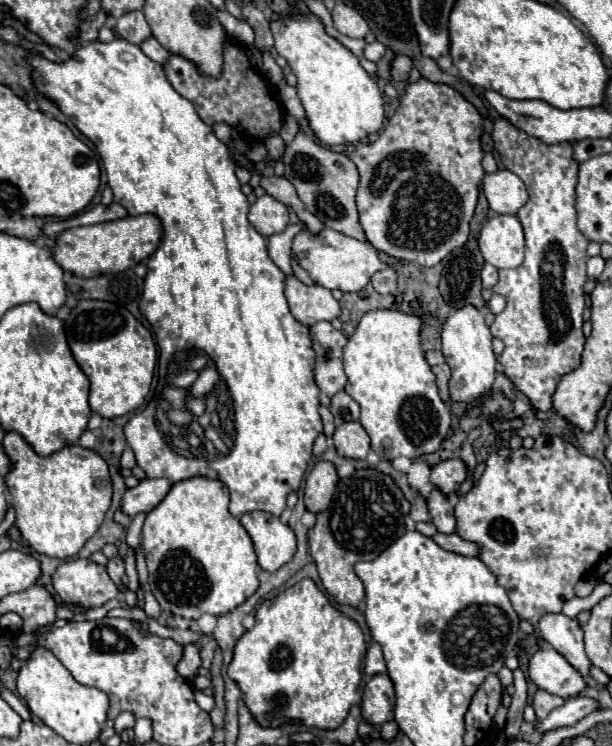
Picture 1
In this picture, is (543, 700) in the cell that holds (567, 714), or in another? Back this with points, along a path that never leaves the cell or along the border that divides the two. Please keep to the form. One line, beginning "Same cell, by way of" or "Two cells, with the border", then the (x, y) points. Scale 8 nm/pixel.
Two cells, with the border (538, 721), (545, 720), (545, 718), (553, 710), (555, 710), (555, 708), (561, 707), (565, 703), (565, 699)

